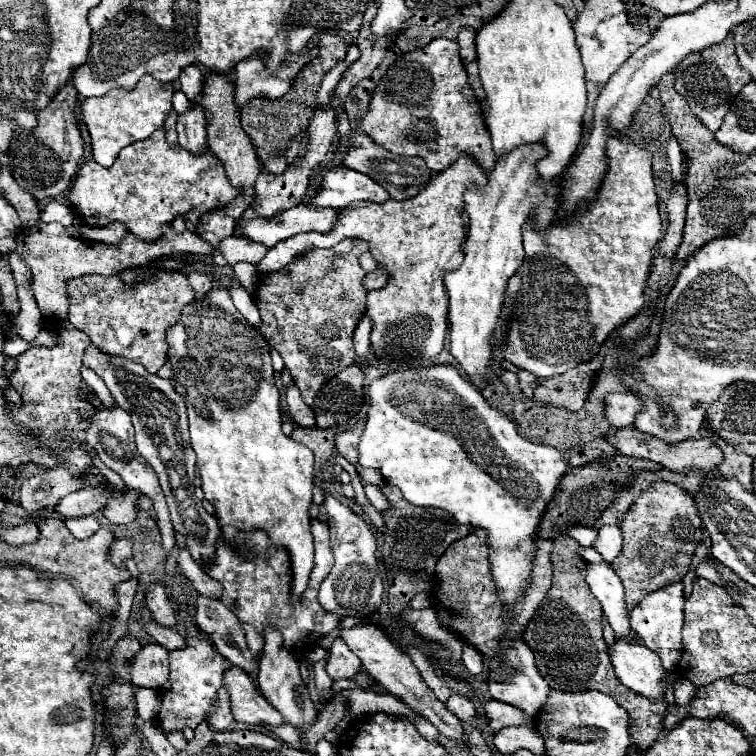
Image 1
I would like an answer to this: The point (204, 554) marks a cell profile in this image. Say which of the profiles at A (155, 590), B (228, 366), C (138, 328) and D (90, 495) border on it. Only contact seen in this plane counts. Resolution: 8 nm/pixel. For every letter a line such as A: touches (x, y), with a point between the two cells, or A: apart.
A: apart
B: touches (187, 423)
C: touches (123, 357)
D: apart

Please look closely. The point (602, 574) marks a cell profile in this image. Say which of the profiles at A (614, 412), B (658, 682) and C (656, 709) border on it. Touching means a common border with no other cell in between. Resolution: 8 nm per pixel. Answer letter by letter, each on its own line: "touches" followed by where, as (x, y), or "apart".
A: apart
B: touches (627, 637)
C: touches (591, 591)

